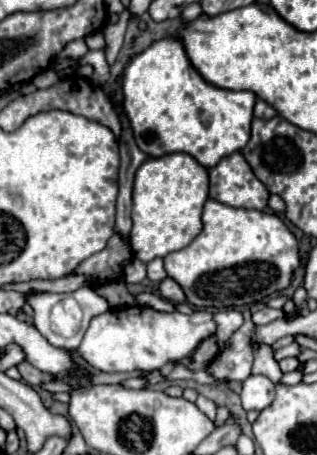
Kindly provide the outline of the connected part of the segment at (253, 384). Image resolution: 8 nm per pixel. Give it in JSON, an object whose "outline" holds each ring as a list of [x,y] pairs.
{"outline":[[[250,375],[244,381],[242,393],[240,393],[242,407],[246,411],[252,411],[252,409],[262,411],[264,407],[268,407],[274,401],[274,389],[276,389],[276,385],[266,375]]]}

